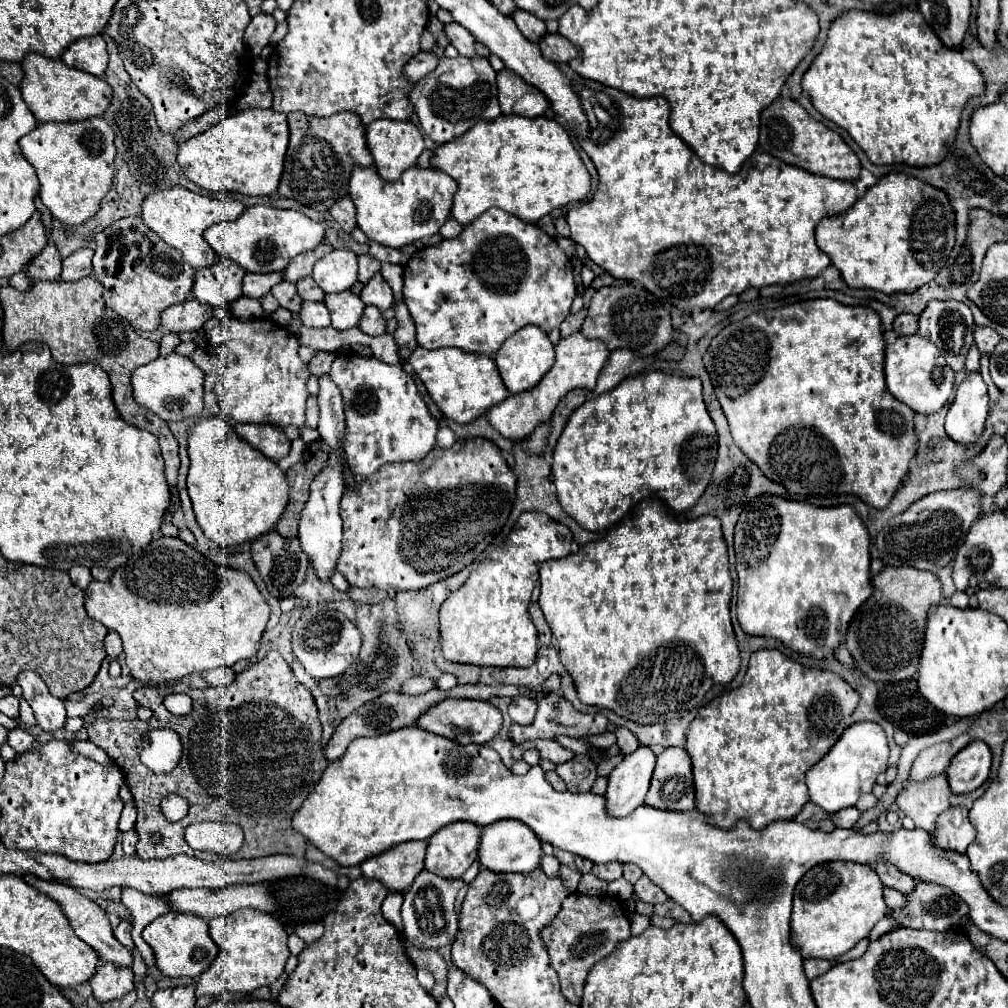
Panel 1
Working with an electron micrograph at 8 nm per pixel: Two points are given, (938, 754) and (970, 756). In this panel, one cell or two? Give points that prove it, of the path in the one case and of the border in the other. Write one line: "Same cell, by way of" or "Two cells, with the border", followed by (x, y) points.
Two cells, with the border (946, 772), (951, 764), (951, 759), (961, 749), (972, 743), (972, 740)

